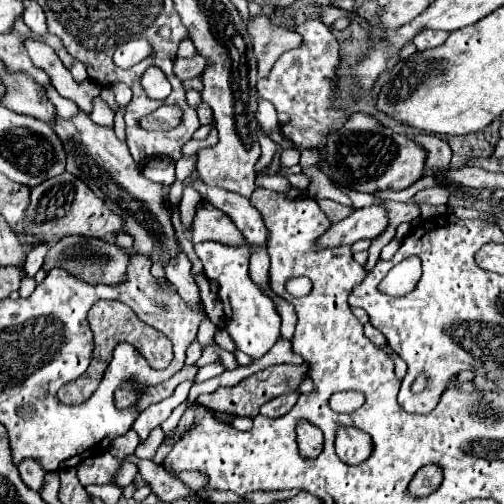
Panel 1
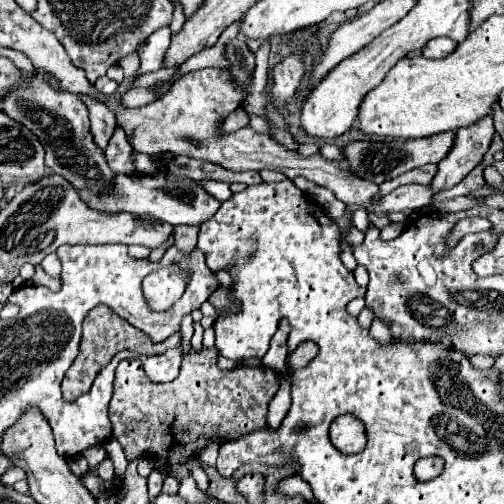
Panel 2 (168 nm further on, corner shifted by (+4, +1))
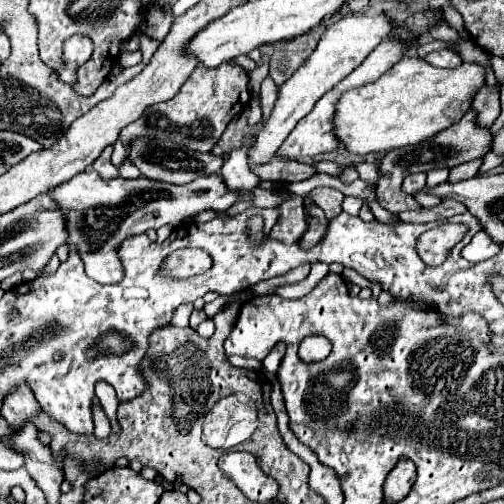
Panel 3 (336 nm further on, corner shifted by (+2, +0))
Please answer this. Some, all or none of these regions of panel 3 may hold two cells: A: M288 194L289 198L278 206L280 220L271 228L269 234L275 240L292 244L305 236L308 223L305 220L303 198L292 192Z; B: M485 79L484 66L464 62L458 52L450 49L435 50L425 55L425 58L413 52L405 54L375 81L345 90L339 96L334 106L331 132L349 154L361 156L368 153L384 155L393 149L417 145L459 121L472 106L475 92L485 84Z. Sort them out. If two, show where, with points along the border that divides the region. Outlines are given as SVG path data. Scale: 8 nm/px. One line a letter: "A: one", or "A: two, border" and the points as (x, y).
A: one
B: two, border (423, 59), (441, 68), (454, 68), (464, 62)

